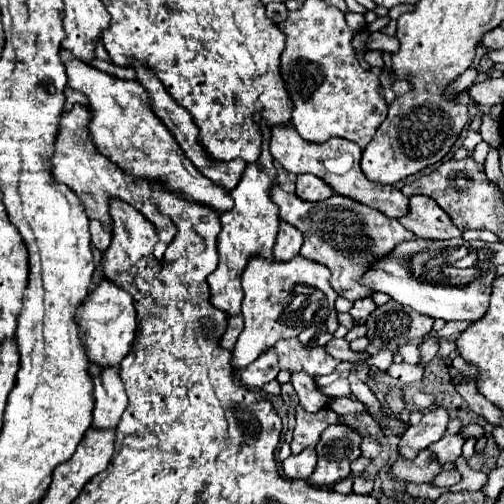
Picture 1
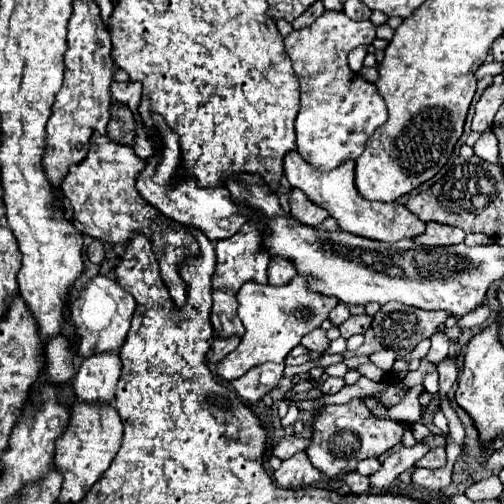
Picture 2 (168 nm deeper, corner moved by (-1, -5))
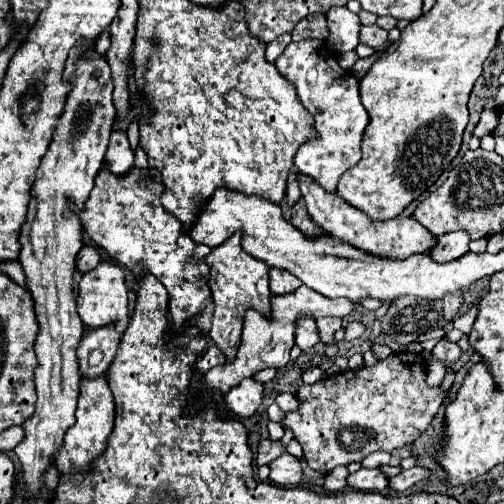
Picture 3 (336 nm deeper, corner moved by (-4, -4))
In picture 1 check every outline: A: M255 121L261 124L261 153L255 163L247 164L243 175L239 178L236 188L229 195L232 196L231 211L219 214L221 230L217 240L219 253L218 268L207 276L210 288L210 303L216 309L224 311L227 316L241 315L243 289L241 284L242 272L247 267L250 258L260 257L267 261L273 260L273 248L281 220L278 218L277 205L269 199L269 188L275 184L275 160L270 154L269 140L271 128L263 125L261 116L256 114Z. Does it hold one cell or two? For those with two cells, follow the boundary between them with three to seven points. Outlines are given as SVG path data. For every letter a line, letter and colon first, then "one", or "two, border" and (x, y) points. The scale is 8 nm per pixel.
A: one

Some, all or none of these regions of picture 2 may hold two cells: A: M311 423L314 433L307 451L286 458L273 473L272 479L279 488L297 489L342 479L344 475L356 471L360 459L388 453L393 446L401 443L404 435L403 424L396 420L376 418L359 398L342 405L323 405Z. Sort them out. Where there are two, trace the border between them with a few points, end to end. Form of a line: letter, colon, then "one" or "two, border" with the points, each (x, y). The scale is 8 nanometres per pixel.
A: two, border (306, 451), (305, 454), (308, 460), (332, 479)

